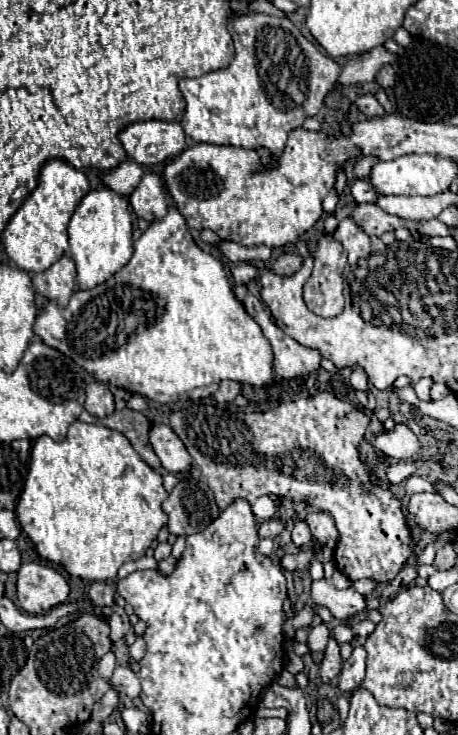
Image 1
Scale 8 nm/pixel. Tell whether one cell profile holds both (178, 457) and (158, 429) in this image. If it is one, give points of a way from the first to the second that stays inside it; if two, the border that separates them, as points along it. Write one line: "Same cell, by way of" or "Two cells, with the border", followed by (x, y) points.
Same cell, by way of (174, 439)

